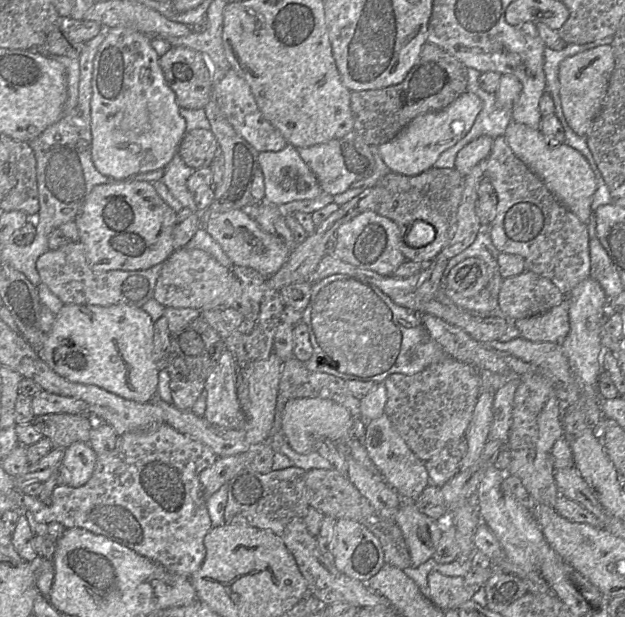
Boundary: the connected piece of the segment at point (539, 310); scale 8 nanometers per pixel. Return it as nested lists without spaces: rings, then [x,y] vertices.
[[[525,271],[503,279],[498,302],[500,310],[515,321],[545,313],[565,298],[549,279]]]

